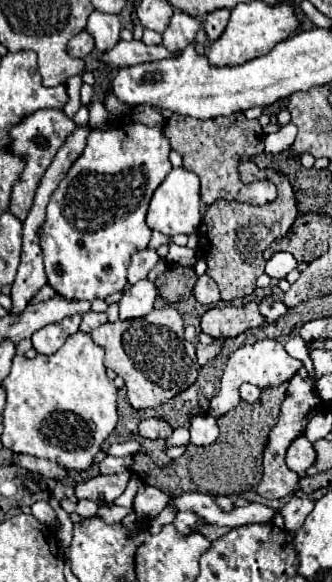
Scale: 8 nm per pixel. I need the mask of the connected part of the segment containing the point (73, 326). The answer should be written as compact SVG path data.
M71 315L61 321L61 329L65 335L73 335L79 331L79 323L81 323L81 315Z

